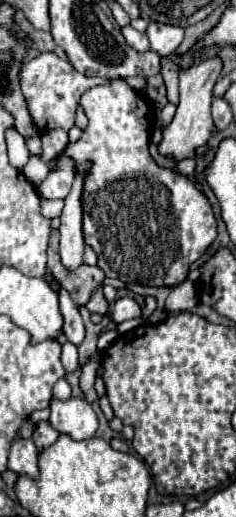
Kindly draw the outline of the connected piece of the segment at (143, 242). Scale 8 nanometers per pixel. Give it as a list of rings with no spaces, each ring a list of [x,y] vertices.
[[[114,79],[114,81],[106,83],[106,85],[96,85],[92,89],[88,89],[82,95],[82,101],[84,101],[84,113],[88,115],[88,127],[84,129],[82,137],[76,143],[68,145],[66,153],[76,163],[92,161],[90,175],[84,181],[84,195],[82,195],[82,203],[84,203],[84,239],[96,251],[96,255],[98,255],[98,267],[106,273],[106,277],[122,279],[124,283],[134,283],[136,281],[136,283],[148,285],[148,287],[176,287],[176,285],[180,285],[188,277],[190,265],[194,261],[198,261],[210,249],[210,245],[216,239],[216,219],[214,219],[214,211],[212,211],[208,199],[204,197],[204,193],[200,193],[194,187],[194,183],[188,177],[184,177],[182,173],[178,173],[174,169],[164,169],[164,167],[160,167],[152,159],[152,155],[150,155],[150,133],[152,133],[152,127],[154,127],[154,105],[148,99],[144,99],[142,93],[138,93],[136,89],[132,89],[124,79]]]

